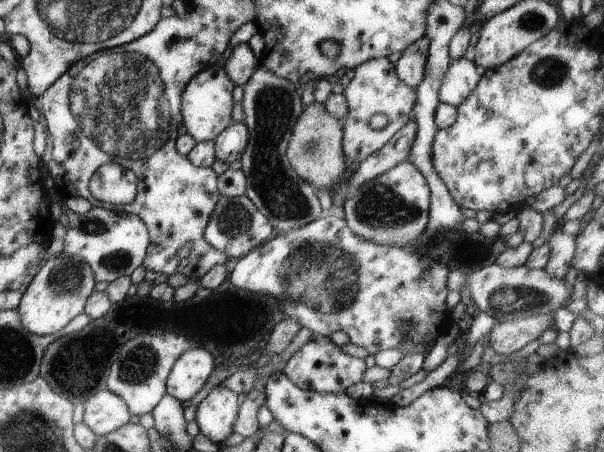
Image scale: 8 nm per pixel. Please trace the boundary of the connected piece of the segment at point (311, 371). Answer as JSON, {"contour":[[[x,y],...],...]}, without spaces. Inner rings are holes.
{"contour":[[[314,333],[310,341],[292,355],[281,371],[298,388],[324,394],[340,394],[345,393],[352,384],[362,381],[366,369],[364,359],[343,352],[340,346],[332,342],[330,336]]]}

